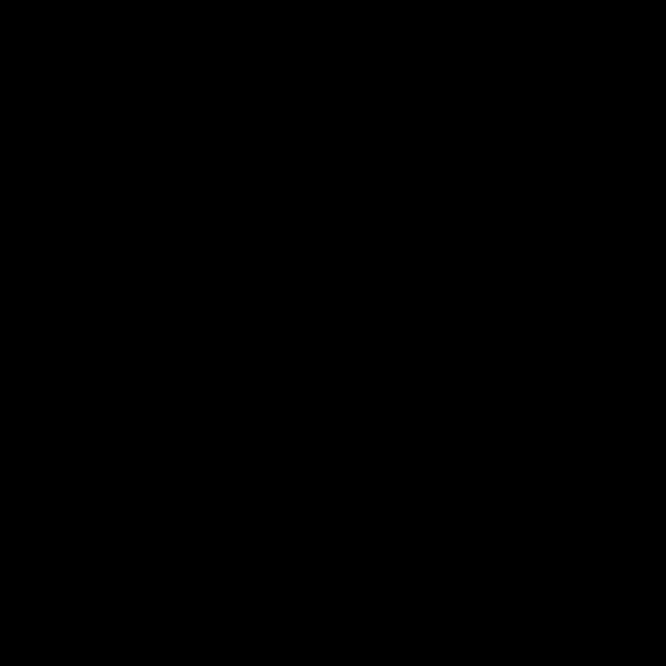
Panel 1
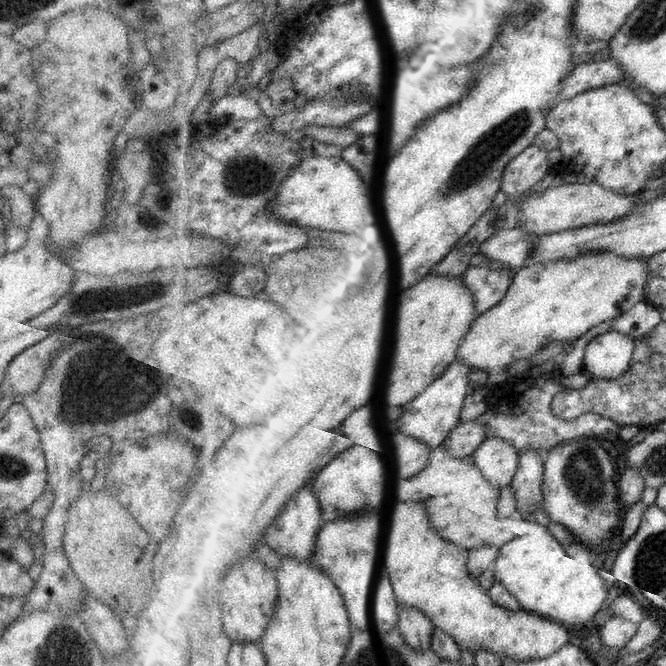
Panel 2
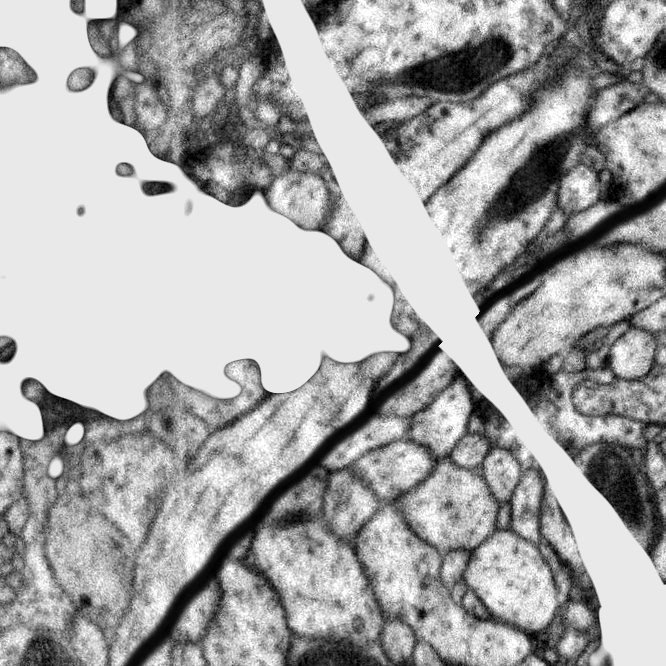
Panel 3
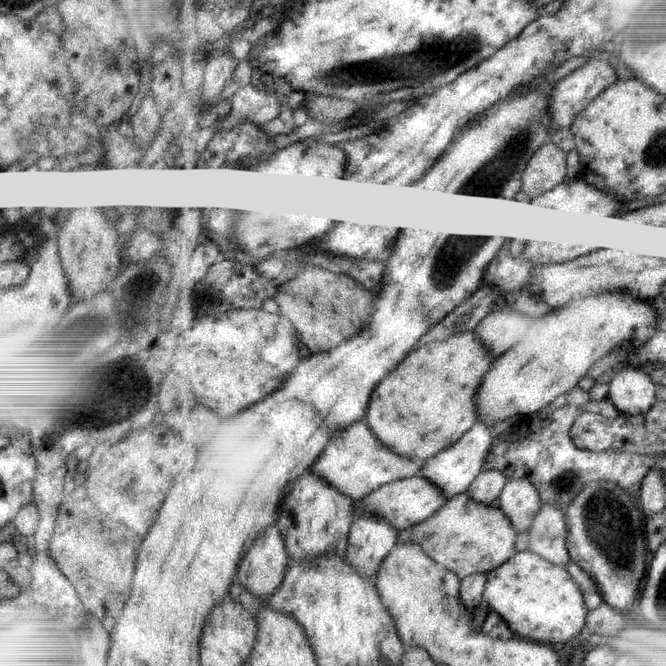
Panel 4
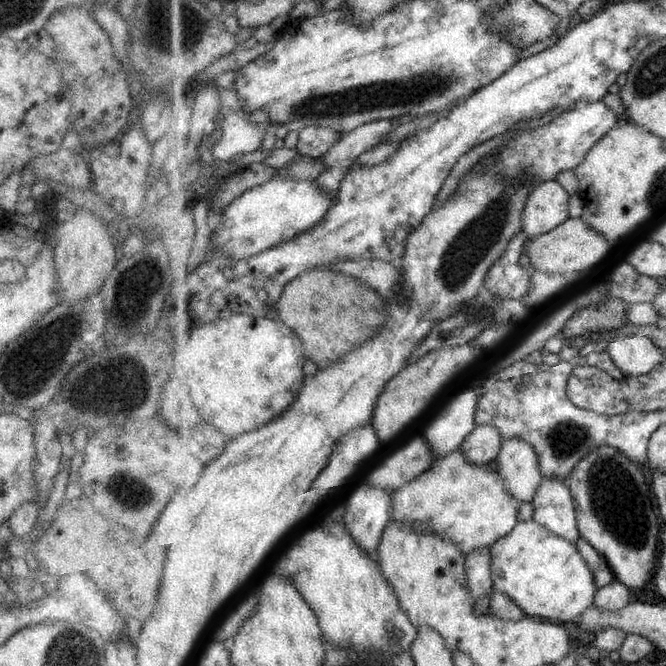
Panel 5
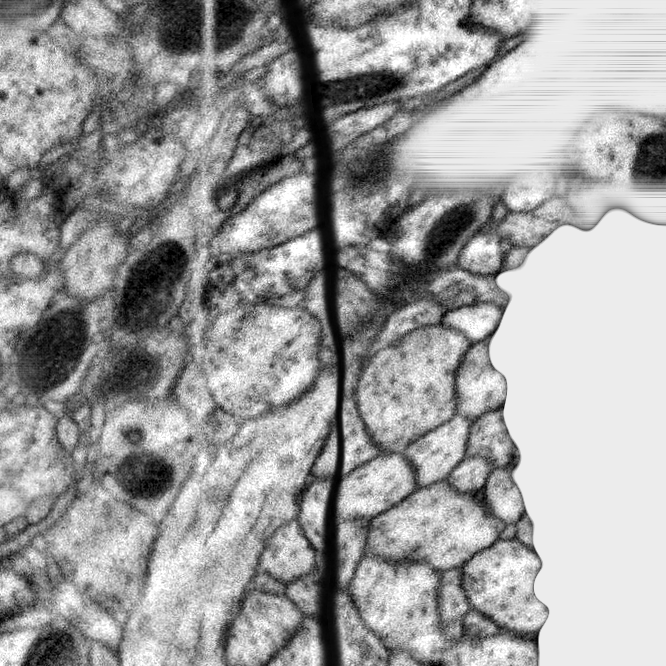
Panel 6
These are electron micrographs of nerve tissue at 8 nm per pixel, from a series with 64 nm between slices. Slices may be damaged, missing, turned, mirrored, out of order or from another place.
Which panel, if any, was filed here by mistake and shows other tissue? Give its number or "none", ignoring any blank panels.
none

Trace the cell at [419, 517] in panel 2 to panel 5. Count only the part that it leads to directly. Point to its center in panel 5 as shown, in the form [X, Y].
[429, 573]

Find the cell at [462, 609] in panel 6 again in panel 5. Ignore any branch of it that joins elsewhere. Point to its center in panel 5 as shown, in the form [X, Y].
[479, 563]

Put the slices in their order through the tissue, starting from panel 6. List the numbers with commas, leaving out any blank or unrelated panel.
6, 5, 4, 3, 2

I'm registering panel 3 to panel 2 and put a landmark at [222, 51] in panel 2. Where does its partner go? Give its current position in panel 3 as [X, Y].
[211, 61]

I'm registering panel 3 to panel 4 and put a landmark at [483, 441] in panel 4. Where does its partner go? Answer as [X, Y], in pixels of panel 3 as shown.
[461, 406]

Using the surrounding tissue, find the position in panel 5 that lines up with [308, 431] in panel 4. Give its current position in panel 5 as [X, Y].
[314, 444]

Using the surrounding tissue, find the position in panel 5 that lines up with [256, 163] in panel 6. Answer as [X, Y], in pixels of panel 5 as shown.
[223, 174]

